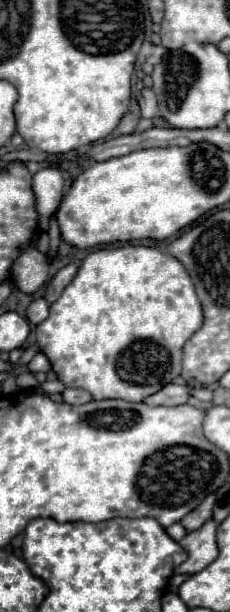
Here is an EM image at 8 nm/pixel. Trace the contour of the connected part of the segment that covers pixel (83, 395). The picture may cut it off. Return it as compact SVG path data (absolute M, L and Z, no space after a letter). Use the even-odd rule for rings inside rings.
M65 389L61 393L61 399L69 405L83 405L83 403L91 401L91 395L87 391L81 391L81 389Z

